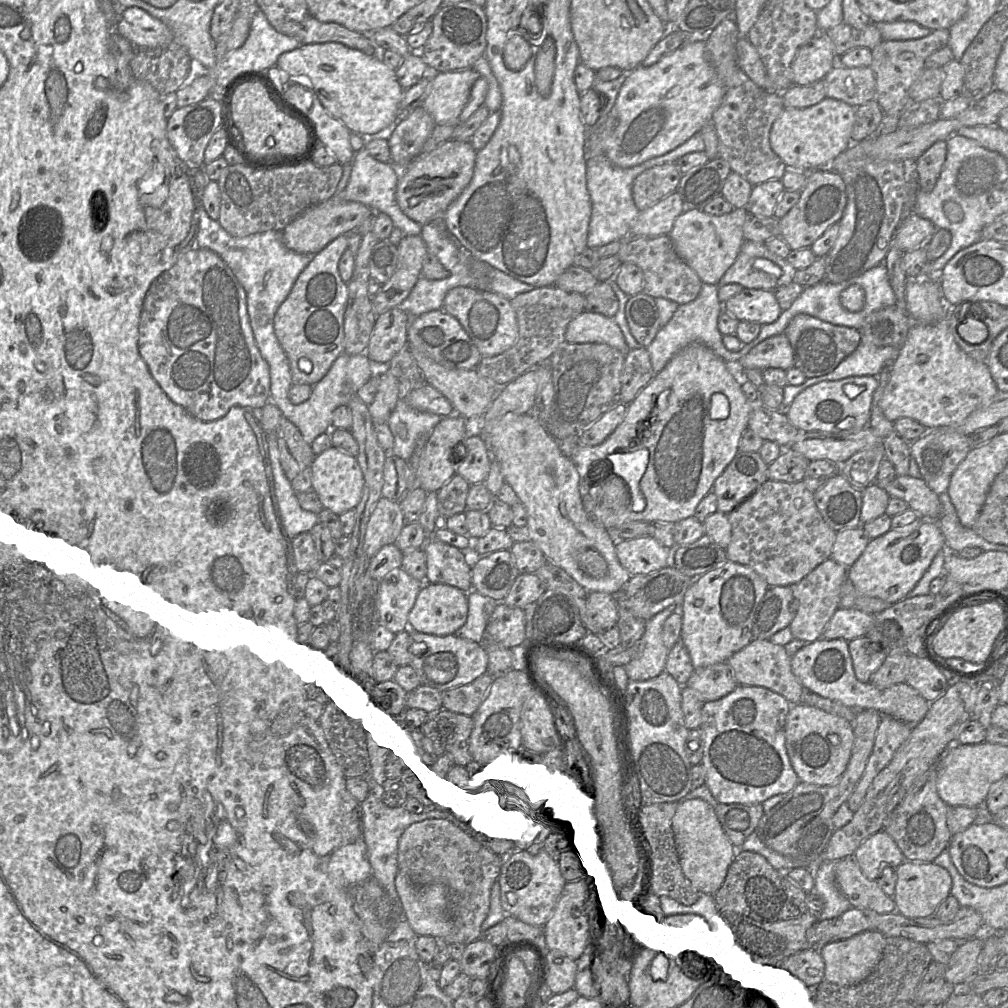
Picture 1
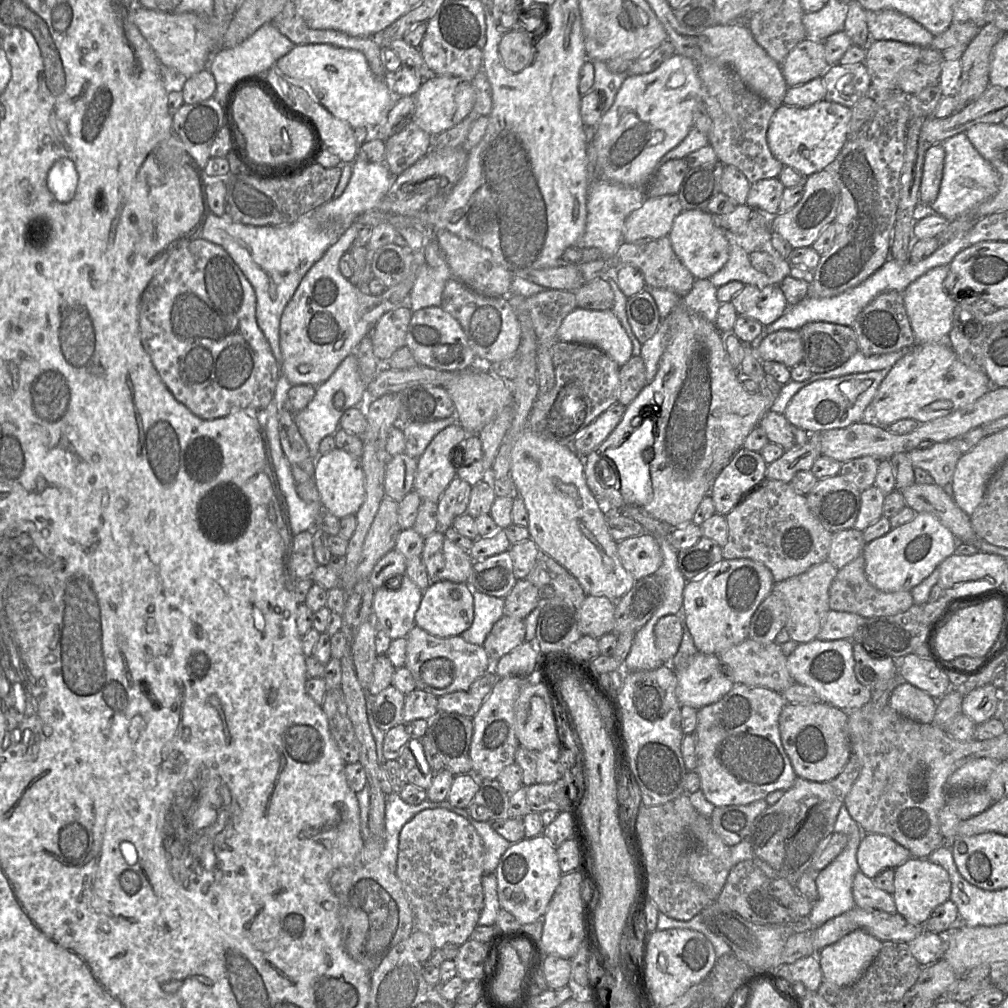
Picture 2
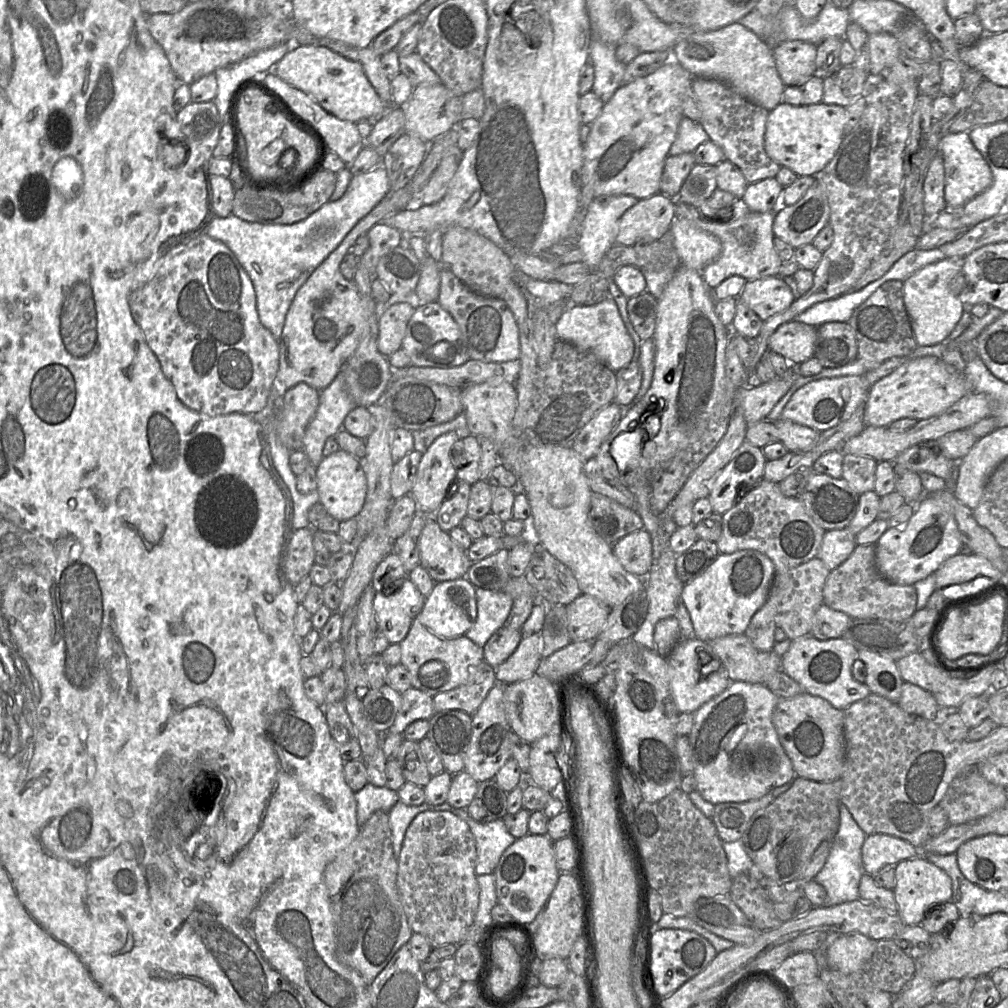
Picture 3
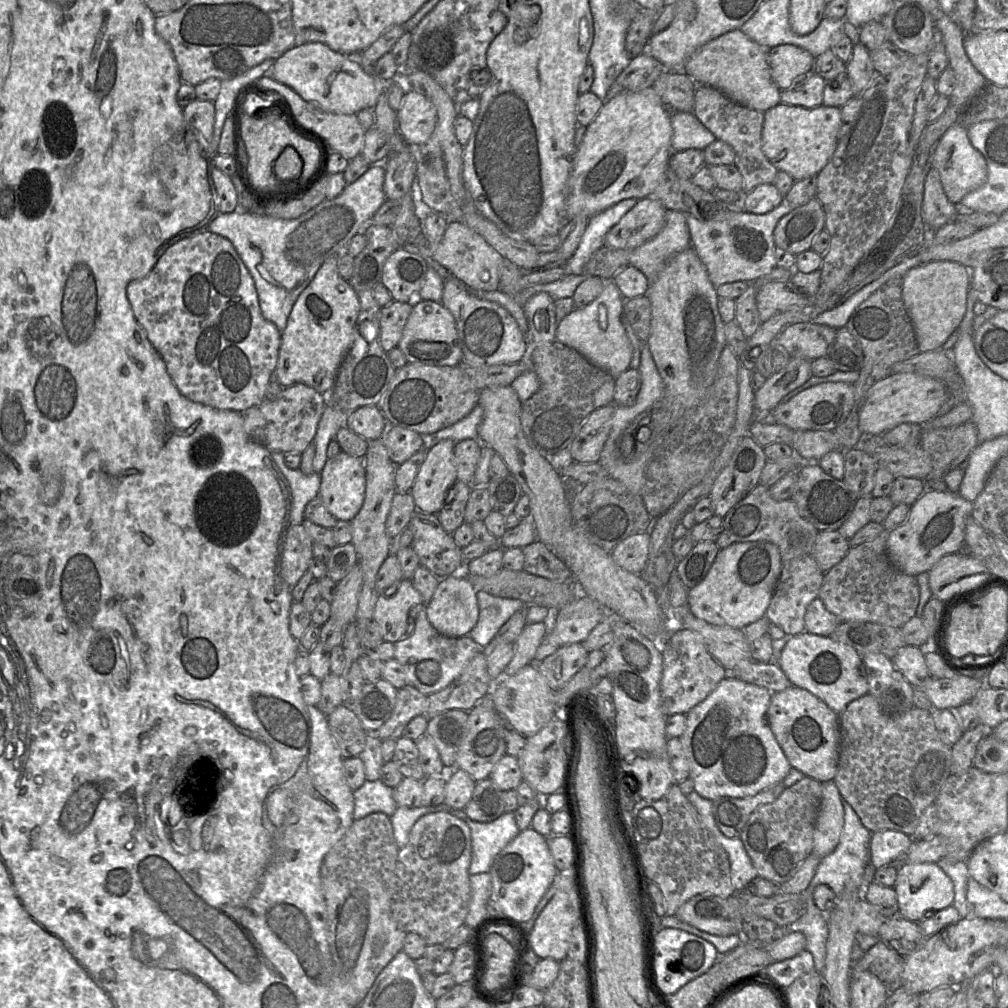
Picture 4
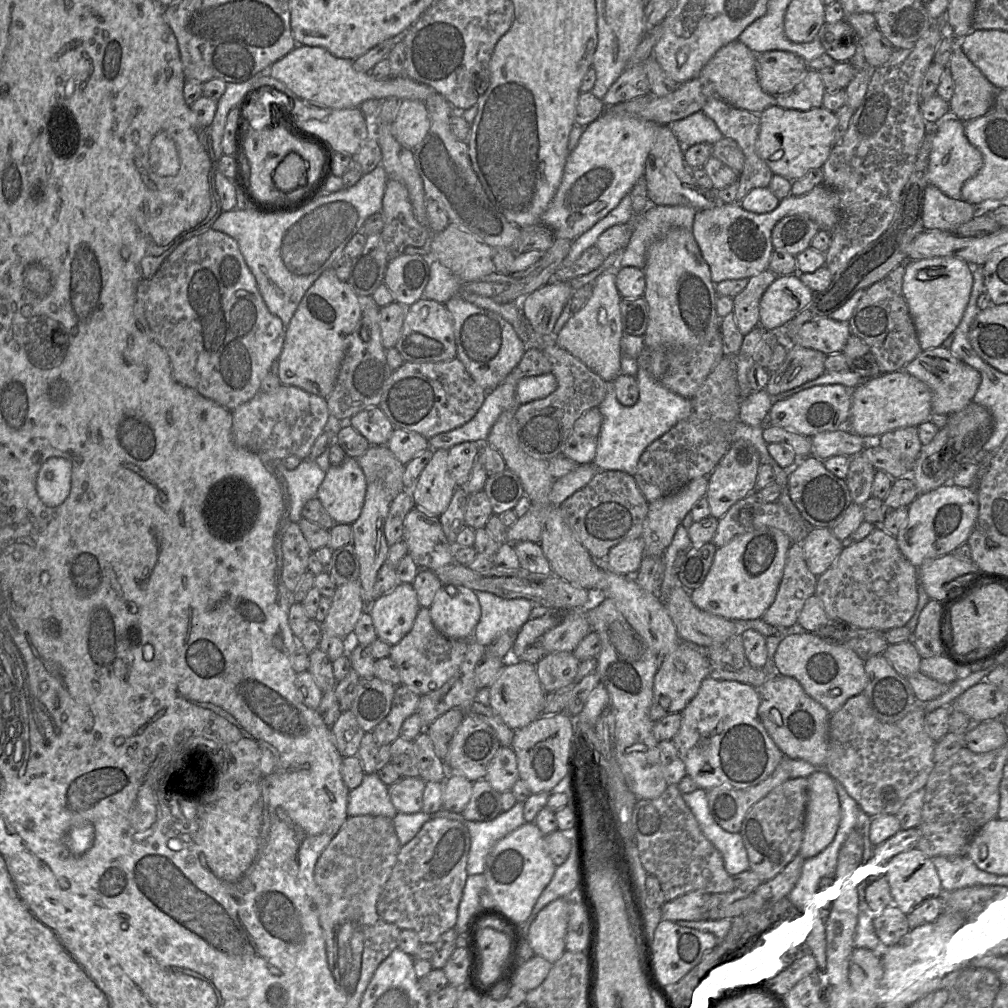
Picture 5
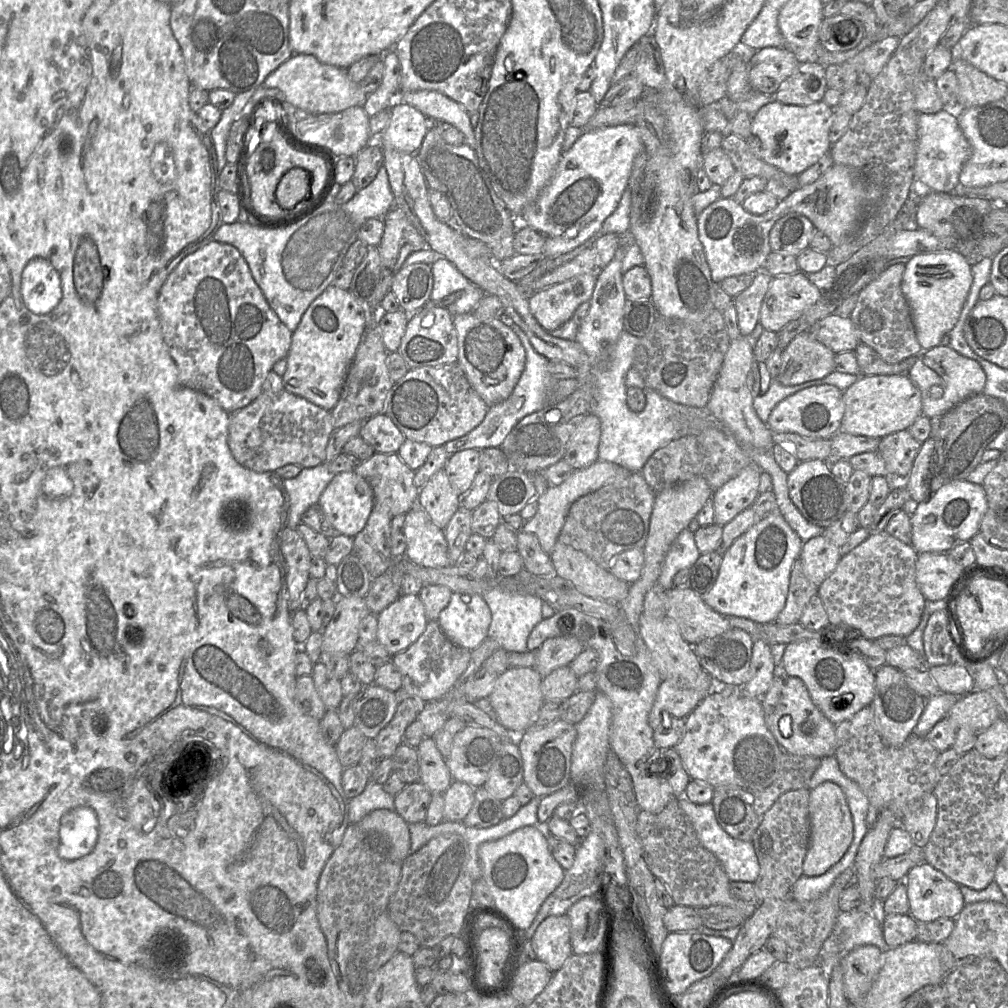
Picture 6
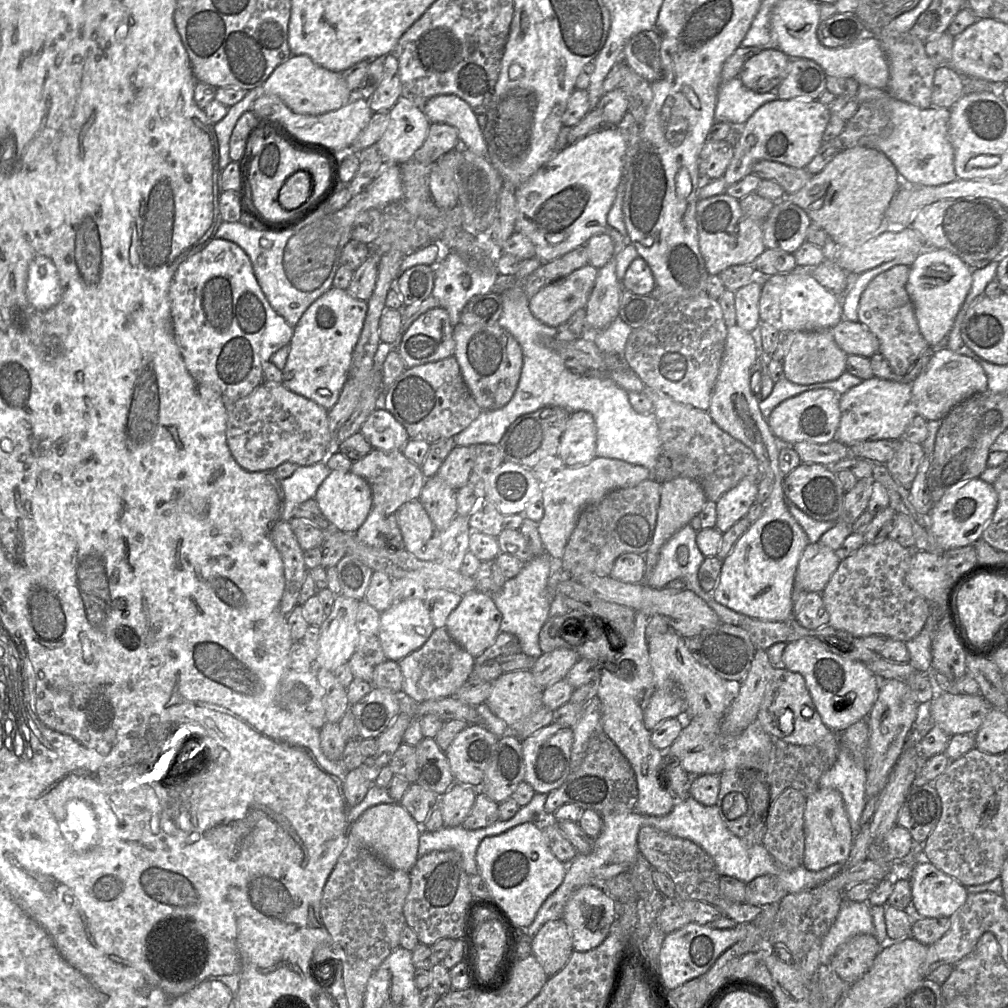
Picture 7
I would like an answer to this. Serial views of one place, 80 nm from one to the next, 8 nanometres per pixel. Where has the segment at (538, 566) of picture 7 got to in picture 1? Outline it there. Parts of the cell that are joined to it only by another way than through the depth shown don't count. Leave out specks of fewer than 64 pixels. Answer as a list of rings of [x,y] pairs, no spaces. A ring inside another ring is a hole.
[[[474,590],[467,593],[467,602],[467,620],[453,635],[479,644],[482,643],[483,634],[497,602]]]

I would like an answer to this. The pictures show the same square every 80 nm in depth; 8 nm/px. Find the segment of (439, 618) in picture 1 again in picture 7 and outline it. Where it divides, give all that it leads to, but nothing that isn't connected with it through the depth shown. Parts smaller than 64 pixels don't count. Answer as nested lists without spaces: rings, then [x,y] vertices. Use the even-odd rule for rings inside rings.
[[[476,589],[461,596],[445,628],[459,646],[476,657],[495,642],[500,623],[501,613],[492,595]]]

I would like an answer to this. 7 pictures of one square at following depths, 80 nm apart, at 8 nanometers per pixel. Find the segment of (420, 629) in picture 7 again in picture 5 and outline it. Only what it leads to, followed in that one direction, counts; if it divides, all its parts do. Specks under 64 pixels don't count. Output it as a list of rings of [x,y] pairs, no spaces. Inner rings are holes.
[[[401,582],[393,590],[399,592],[397,598],[385,594],[374,600],[366,610],[372,618],[378,638],[391,646],[410,632],[421,607],[411,583]]]

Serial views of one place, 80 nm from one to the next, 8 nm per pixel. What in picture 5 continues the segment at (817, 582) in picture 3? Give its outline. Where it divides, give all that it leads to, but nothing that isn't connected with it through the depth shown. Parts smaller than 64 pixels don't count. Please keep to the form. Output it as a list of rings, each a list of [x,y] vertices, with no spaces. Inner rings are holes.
[[[791,544],[775,600],[762,619],[776,628],[795,626],[805,602],[815,595],[816,584],[817,576],[808,569],[801,544]]]

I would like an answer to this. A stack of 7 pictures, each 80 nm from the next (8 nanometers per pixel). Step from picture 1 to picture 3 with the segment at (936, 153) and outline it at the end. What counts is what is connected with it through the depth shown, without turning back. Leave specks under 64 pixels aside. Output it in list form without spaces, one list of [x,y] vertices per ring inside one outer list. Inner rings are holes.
[[[938,153],[931,160],[924,180],[924,210],[927,217],[935,217],[947,210],[944,187],[944,162]]]

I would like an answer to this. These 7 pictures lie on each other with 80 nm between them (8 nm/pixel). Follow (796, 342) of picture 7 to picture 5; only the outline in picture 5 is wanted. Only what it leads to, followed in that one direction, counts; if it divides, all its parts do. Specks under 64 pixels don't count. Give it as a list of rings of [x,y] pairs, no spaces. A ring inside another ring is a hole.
[[[791,344],[783,364],[770,374],[764,390],[776,396],[818,378],[825,373],[827,356],[818,350]]]

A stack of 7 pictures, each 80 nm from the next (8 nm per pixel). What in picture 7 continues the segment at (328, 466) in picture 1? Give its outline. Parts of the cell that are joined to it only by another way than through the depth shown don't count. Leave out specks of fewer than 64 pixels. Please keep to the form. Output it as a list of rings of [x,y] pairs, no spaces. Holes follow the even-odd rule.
[[[332,470],[319,487],[315,499],[331,526],[346,533],[356,533],[373,508],[373,496],[369,484],[351,471]]]

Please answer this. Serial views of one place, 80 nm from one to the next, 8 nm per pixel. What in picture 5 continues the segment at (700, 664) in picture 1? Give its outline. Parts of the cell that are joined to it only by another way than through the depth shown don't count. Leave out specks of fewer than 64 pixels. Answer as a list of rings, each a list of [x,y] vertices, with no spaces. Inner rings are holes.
[[[770,527],[735,537],[716,549],[703,584],[689,591],[692,602],[700,610],[727,620],[762,619],[775,600],[790,546],[782,531]]]

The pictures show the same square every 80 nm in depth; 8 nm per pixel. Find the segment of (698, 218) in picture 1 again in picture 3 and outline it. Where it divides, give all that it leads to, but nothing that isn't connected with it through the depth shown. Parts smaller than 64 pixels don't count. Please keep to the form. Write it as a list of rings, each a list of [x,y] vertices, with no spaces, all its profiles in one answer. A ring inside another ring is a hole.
[[[675,218],[670,226],[672,247],[681,265],[702,271],[721,253],[720,240],[693,226],[688,220]]]

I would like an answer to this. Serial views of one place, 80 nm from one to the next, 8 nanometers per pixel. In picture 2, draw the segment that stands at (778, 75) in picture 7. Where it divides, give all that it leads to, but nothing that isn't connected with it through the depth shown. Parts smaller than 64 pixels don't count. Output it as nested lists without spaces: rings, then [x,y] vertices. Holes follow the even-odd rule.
[[[804,39],[788,53],[781,64],[788,86],[798,86],[821,77],[829,68],[823,42]]]

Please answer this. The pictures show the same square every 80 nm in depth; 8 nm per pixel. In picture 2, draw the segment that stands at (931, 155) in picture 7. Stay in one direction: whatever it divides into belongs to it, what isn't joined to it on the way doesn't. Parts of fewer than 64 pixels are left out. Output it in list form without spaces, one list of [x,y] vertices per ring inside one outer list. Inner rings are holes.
[[[965,132],[958,133],[942,142],[945,150],[943,178],[937,199],[930,206],[921,202],[915,210],[915,219],[935,213],[944,216],[950,222],[961,215],[968,215],[979,204],[994,197],[1001,185],[1001,179],[993,167],[973,146]]]

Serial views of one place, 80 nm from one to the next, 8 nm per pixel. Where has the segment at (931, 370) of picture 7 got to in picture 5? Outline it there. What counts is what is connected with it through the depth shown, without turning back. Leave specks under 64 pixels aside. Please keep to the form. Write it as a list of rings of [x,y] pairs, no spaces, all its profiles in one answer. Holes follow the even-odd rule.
[[[943,346],[921,351],[909,362],[903,371],[924,382],[932,394],[931,413],[951,415],[964,409],[972,399],[980,385],[980,373],[952,354]]]

